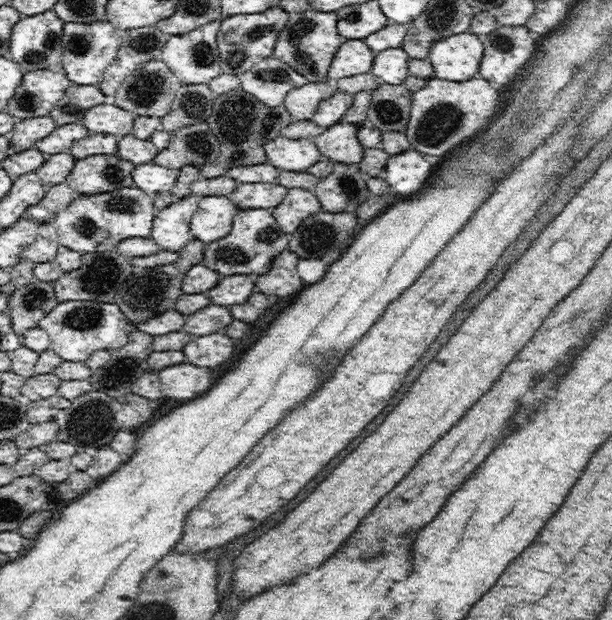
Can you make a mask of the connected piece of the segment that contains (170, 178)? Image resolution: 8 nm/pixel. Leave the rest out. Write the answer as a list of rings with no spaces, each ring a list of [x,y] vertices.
[[[152,161],[135,166],[131,176],[136,186],[148,195],[153,195],[162,190],[170,190],[178,174],[179,170],[162,167]]]

